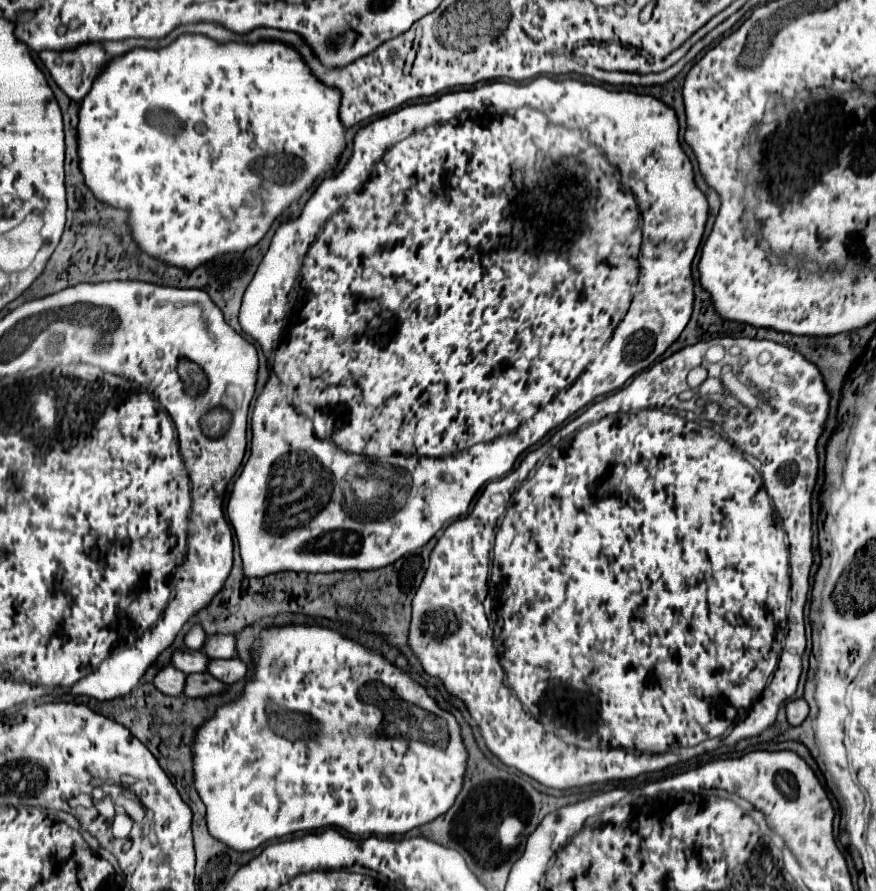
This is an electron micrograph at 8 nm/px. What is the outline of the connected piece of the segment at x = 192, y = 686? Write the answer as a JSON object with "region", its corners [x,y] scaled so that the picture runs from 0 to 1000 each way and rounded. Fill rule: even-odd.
{"region":[[[237,754],[233,756],[217,756],[212,763],[212,781],[219,783],[235,783],[235,781],[247,781],[258,777],[260,770],[253,768],[251,763],[247,763],[244,759],[240,759]]]}

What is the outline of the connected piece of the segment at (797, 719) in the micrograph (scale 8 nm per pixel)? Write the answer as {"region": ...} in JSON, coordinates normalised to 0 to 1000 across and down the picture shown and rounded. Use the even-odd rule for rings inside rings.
{"region":[[[911,783],[911,786],[904,786],[897,790],[897,801],[900,801],[900,810],[904,815],[911,815],[920,808],[922,804],[922,788],[918,783]]]}

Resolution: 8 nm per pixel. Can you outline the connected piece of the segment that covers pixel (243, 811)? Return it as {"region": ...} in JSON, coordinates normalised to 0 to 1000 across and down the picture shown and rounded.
{"region":[[[361,700],[322,703],[322,705],[301,707],[297,712],[297,716],[290,723],[290,750],[292,756],[281,768],[279,779],[269,788],[249,795],[247,804],[237,808],[237,813],[233,813],[233,817],[224,824],[224,835],[221,835],[224,887],[228,889],[228,896],[235,902],[235,920],[242,938],[256,943],[256,947],[276,956],[290,954],[304,943],[322,941],[340,932],[354,934],[365,929],[388,929],[400,936],[445,938],[445,936],[461,936],[475,927],[482,927],[489,920],[495,920],[498,916],[507,914],[516,905],[521,889],[525,889],[527,884],[530,866],[532,866],[532,840],[525,828],[525,815],[514,799],[500,795],[498,786],[491,783],[479,768],[470,765],[463,754],[441,743],[432,732],[425,732],[413,723],[395,718],[381,707]]]}

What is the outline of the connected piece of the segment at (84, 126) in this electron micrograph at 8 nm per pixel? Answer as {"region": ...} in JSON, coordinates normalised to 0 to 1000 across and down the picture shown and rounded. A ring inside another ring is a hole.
{"region":[[[205,38],[196,49],[180,54],[180,56],[164,56],[153,54],[151,58],[144,58],[139,63],[132,63],[128,70],[121,72],[121,76],[114,81],[114,85],[107,88],[103,103],[96,108],[91,117],[91,137],[89,137],[89,175],[91,175],[91,193],[96,198],[96,207],[107,218],[107,222],[121,231],[137,233],[146,238],[146,256],[148,265],[160,278],[160,283],[185,292],[189,299],[201,299],[208,303],[221,303],[237,292],[260,285],[260,283],[279,283],[288,276],[292,276],[304,260],[308,258],[311,249],[329,236],[336,227],[345,222],[347,215],[365,200],[377,198],[386,184],[388,173],[395,168],[395,155],[393,155],[393,141],[388,137],[388,101],[381,97],[374,97],[365,92],[342,58],[324,47],[315,45],[297,45],[292,49],[281,47],[247,47],[233,38]],[[180,108],[189,108],[189,117],[183,117],[180,123]],[[219,144],[217,153],[210,148]],[[171,162],[178,180],[178,189],[174,191],[174,207],[169,207],[169,177],[171,177]]]}

